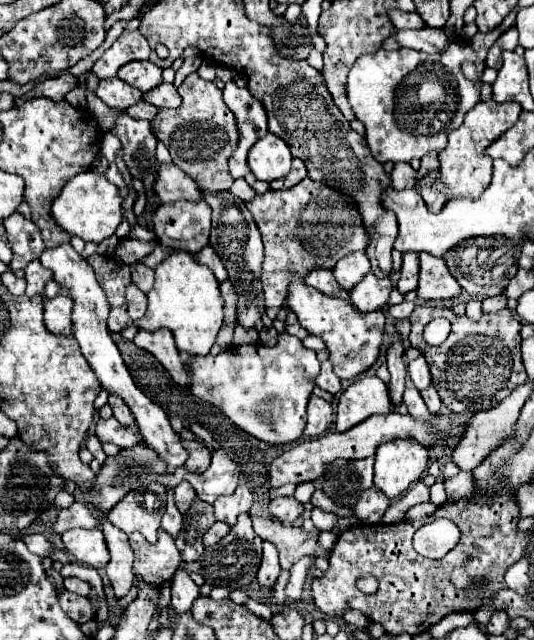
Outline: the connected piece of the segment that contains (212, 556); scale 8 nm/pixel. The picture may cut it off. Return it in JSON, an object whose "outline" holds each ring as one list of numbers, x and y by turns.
{"outline":[[243,513,239,517,237,525,231,527,229,535,225,539,221,539,221,543,217,543,213,547,207,547,201,555,201,561,195,561,191,565,183,563,181,569,199,573,205,579,205,583,209,583,213,587,221,585,221,587,229,587,229,589,245,589,255,579,257,567,261,563,261,545,263,545,263,539,257,537,257,533,253,531,249,513]]}

